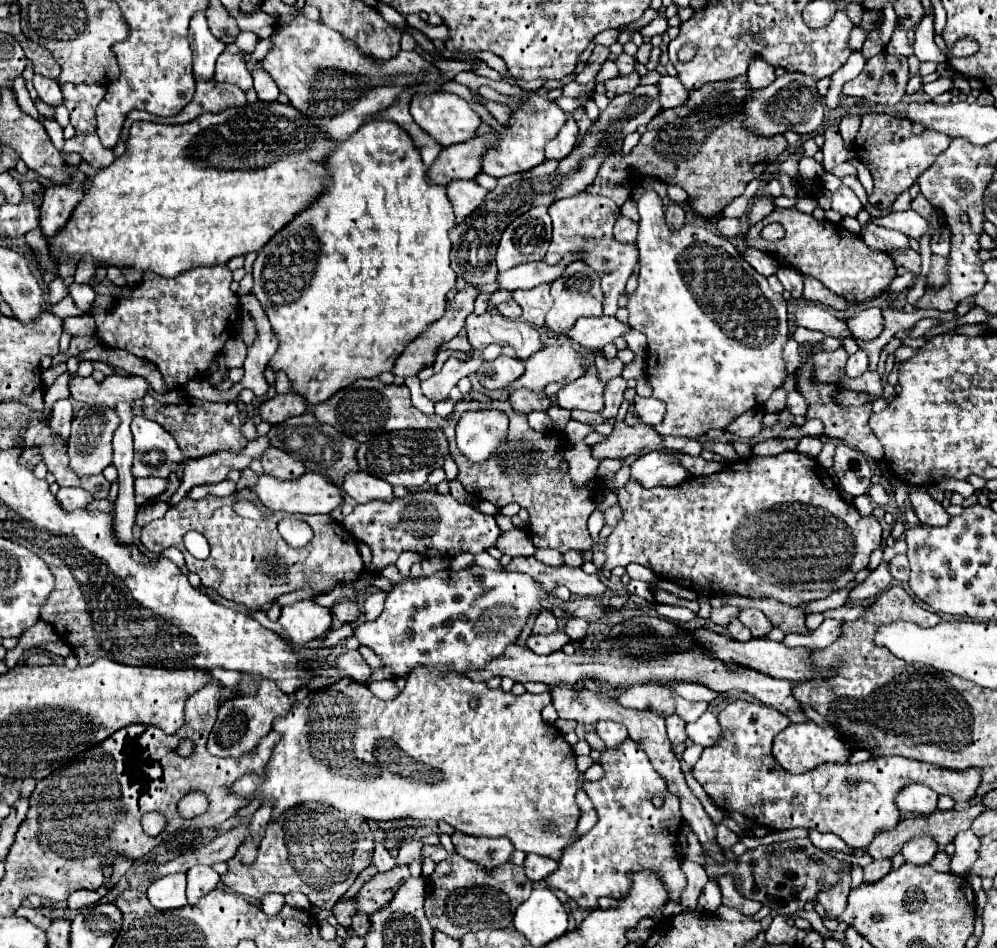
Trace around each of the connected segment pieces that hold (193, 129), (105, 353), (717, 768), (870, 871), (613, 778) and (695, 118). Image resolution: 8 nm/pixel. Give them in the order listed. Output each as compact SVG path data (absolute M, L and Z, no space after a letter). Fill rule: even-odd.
M255 101L255 103L247 103L247 105L243 105L243 107L233 107L233 109L225 109L225 111L221 111L221 113L205 113L205 115L199 115L197 119L193 119L193 121L189 121L189 123L185 123L185 125L159 125L159 123L147 123L147 121L137 121L137 123L133 123L131 125L131 133L129 133L129 139L127 139L127 149L125 149L125 153L121 155L121 157L117 157L109 167L105 167L105 169L101 169L101 171L97 171L97 175L93 175L91 179L89 179L89 183L87 183L87 191L85 191L85 195L83 195L83 199L81 199L81 203L73 209L73 213L71 213L71 219L69 219L69 223L57 233L57 239L53 239L53 259L57 259L57 263L61 263L61 259L63 259L63 253L67 255L67 257L73 257L73 253L79 253L79 257L85 257L85 255L91 255L93 257L93 261L95 261L95 265L105 265L105 267L117 267L117 269L139 269L139 271L147 271L147 269L151 269L153 273L159 273L161 277L177 277L179 273L183 273L185 269L193 269L193 267L199 267L199 265L219 265L219 263L227 263L229 259L233 259L233 257L237 257L237 255L247 255L247 253L251 253L251 251L259 251L283 225L287 225L299 211L303 211L305 207L309 207L309 203L313 203L315 199L317 199L317 195L325 189L325 181L329 181L329 175L327 175L327 171L321 167L321 161L333 151L333 147L335 147L335 141L329 141L325 135L321 135L321 131L315 127L315 125L311 125L299 111L295 111L291 105L281 105L281 103L265 103L265 101Z
M99 344L90 350L81 352L79 357L83 360L103 362L110 366L121 368L131 373L131 375L145 377L149 381L149 385L153 385L155 393L159 393L159 395L169 393L169 387L167 387L163 375L159 373L159 369L151 362L143 360L128 351Z
M733 701L729 703L721 713L719 713L719 723L725 731L725 739L719 745L713 745L703 751L701 759L693 767L695 779L705 787L707 795L715 801L717 807L723 811L737 811L751 819L753 823L773 829L773 831L783 831L783 829L795 829L795 827L805 827L805 829L817 829L821 833L835 833L841 837L847 847L857 849L857 847L867 847L875 835L881 831L889 831L897 827L901 813L897 811L895 797L909 785L909 783L921 783L931 787L937 795L949 795L957 803L961 801L971 801L975 797L975 789L981 781L977 769L967 769L963 773L935 767L923 761L913 761L905 759L899 755L893 757L871 757L869 761L857 763L857 765L819 765L807 773L793 775L785 771L771 753L771 743L777 733L781 733L787 725L789 719L781 715L777 709L769 705L759 705L759 703L749 703L749 701Z
M877 859L863 869L863 881L877 883L877 879L883 879L883 875L887 875L889 871L891 871L891 859Z
M631 739L623 741L617 749L605 751L599 763L605 769L603 779L583 783L599 821L587 835L573 843L577 849L563 851L559 869L545 879L545 885L555 891L565 891L573 901L577 901L579 907L593 911L597 909L597 899L603 895L623 899L629 893L637 871L655 871L655 875L667 885L669 899L679 903L687 887L687 879L673 849L677 843L679 825L683 821L679 799L673 799L663 777L651 767L641 745ZM655 795L665 799L661 807L653 805Z
M745 75L733 81L705 83L705 87L691 91L681 107L663 109L649 121L641 141L627 157L617 153L607 159L607 167L601 165L589 193L607 195L621 207L633 189L633 171L639 167L643 175L655 175L667 185L683 187L689 195L689 205L701 217L719 215L733 199L745 193L751 179L759 177L787 149L781 134L765 139L741 127L745 101L751 93L753 89Z

